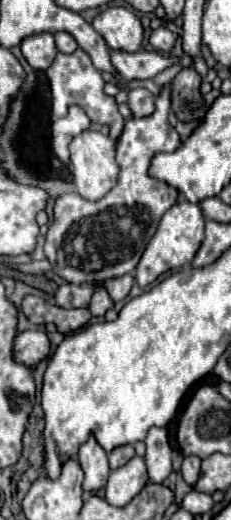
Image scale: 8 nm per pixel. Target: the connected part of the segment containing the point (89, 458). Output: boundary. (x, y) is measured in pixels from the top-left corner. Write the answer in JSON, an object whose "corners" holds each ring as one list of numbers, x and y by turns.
{"corners":[[90,434,90,438,80,446,78,460,80,460,82,470,86,474,86,478,84,478,84,490,98,492,100,488,104,488,106,482,108,482,108,474,110,474,108,454,96,442,94,434]]}

